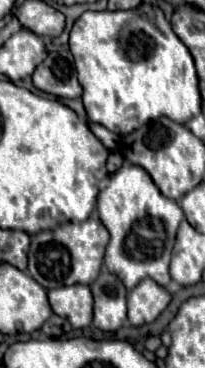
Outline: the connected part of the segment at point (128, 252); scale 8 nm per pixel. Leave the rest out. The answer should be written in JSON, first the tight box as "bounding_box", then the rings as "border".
{"bounding_box":[97,162,183,290],"border":[[[125,162],[111,178],[109,184],[97,196],[99,218],[111,234],[111,242],[105,250],[105,266],[109,272],[115,272],[127,290],[135,288],[143,278],[151,276],[157,284],[167,286],[169,276],[169,256],[177,238],[177,230],[183,216],[183,210],[175,200],[165,198],[149,174],[135,164]]]}

